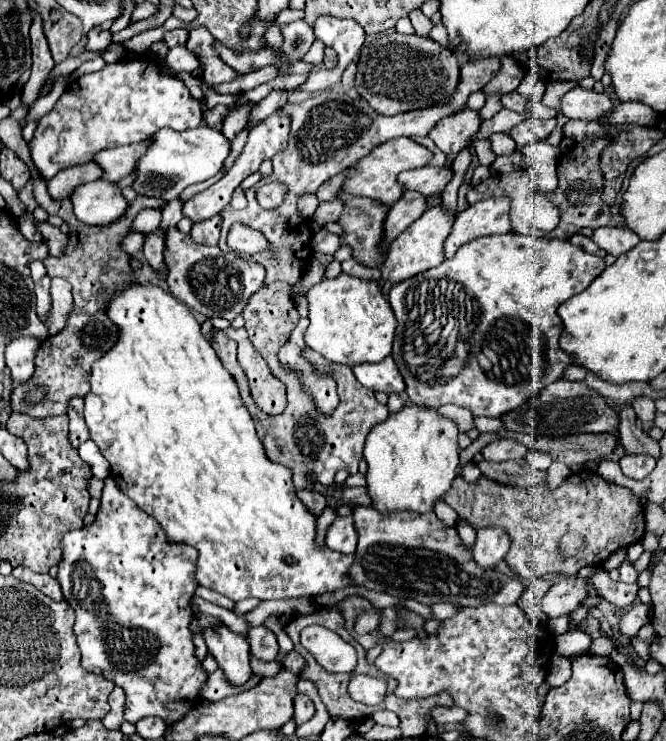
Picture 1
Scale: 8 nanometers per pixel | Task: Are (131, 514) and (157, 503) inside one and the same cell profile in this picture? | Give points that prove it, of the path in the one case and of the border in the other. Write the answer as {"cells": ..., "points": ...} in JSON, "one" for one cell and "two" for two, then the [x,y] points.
{"cells":"two","points":[[114,479],[121,488],[121,491],[161,526],[167,539],[170,541]]}

